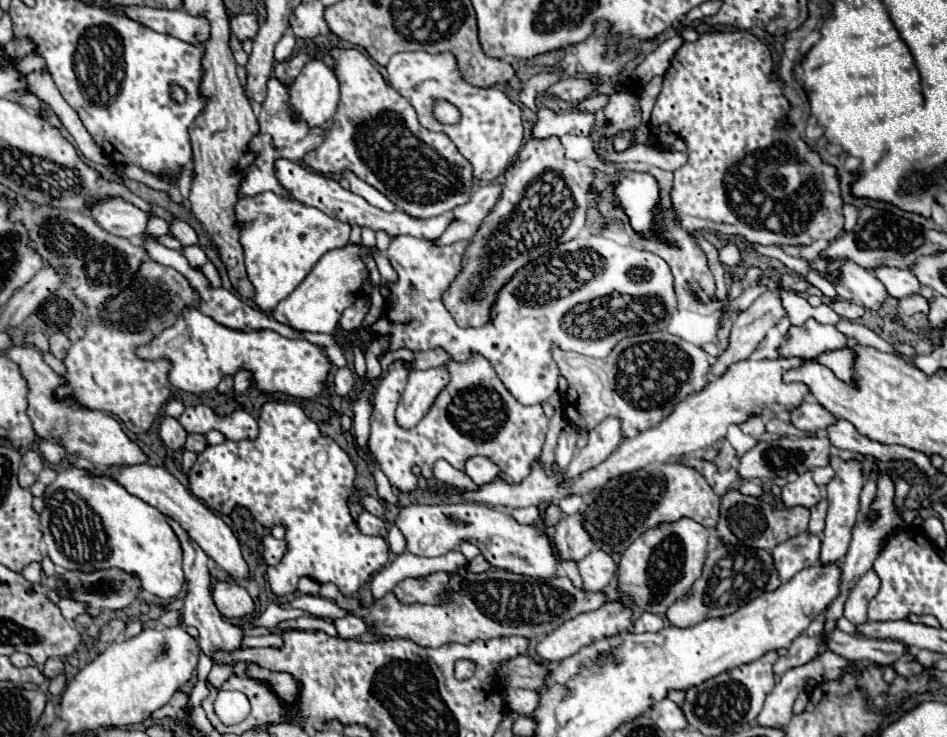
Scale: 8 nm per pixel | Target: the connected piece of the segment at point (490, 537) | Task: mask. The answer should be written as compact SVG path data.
M413 503L399 511L395 527L407 541L407 551L421 557L439 557L457 549L463 541L475 543L493 567L509 569L529 577L553 577L557 559L551 541L543 531L533 525L519 525L501 509L489 509L477 503L447 503L447 505L421 505Z

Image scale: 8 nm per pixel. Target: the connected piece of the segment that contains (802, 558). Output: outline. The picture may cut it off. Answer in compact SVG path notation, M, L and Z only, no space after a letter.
M809 531L777 545L771 553L773 553L773 561L777 563L777 571L781 575L781 581L787 583L795 573L817 565L819 563L819 549L821 549L819 537Z

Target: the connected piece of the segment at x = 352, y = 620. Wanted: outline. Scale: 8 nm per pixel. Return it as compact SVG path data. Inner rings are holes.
M347 615L347 617L343 617L343 619L335 619L333 621L335 623L335 627L337 627L337 631L339 631L339 637L341 639L357 639L357 637L361 637L363 633L367 633L369 629L367 629L367 623L361 619L361 617L357 617L357 615Z

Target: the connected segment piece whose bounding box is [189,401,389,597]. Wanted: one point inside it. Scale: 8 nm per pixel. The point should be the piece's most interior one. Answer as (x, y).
(291, 475)

